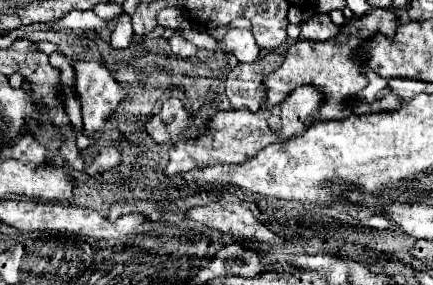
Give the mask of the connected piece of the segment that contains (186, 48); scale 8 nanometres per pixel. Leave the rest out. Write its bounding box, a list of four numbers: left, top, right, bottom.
[169,36,197,58]

